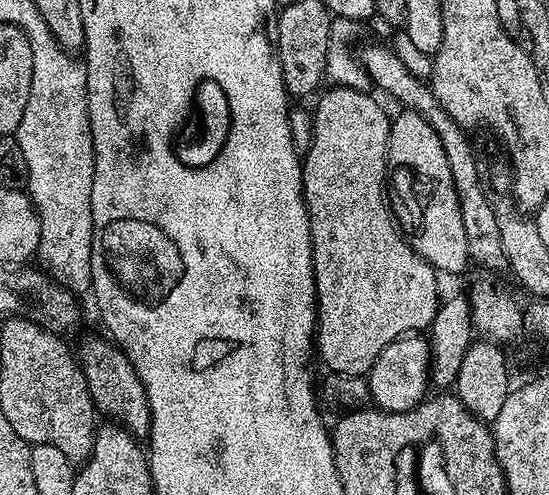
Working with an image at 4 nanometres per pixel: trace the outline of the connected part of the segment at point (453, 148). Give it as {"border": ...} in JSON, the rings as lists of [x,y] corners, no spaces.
{"border":[[[387,43],[368,44],[364,49],[359,49],[358,59],[368,75],[369,81],[376,84],[388,96],[393,96],[400,103],[401,109],[417,112],[430,126],[434,126],[434,134],[438,134],[438,142],[442,142],[442,150],[446,150],[446,162],[450,162],[450,174],[454,178],[454,194],[458,194],[458,206],[462,210],[462,227],[466,229],[466,246],[468,247],[468,259],[473,265],[481,264],[481,269],[503,269],[508,262],[506,250],[502,250],[502,230],[498,230],[498,218],[496,217],[496,205],[488,200],[489,189],[486,180],[480,177],[480,168],[476,165],[476,152],[468,141],[469,133],[438,102],[438,98],[432,92],[432,85],[428,80],[420,80],[406,70],[406,62],[398,58],[398,54]]]}

